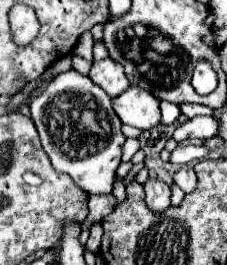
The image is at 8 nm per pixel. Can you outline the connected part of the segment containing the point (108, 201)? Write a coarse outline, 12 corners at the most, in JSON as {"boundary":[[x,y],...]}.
{"boundary":[[89,195],[81,231],[102,221],[117,205],[114,195]]}

